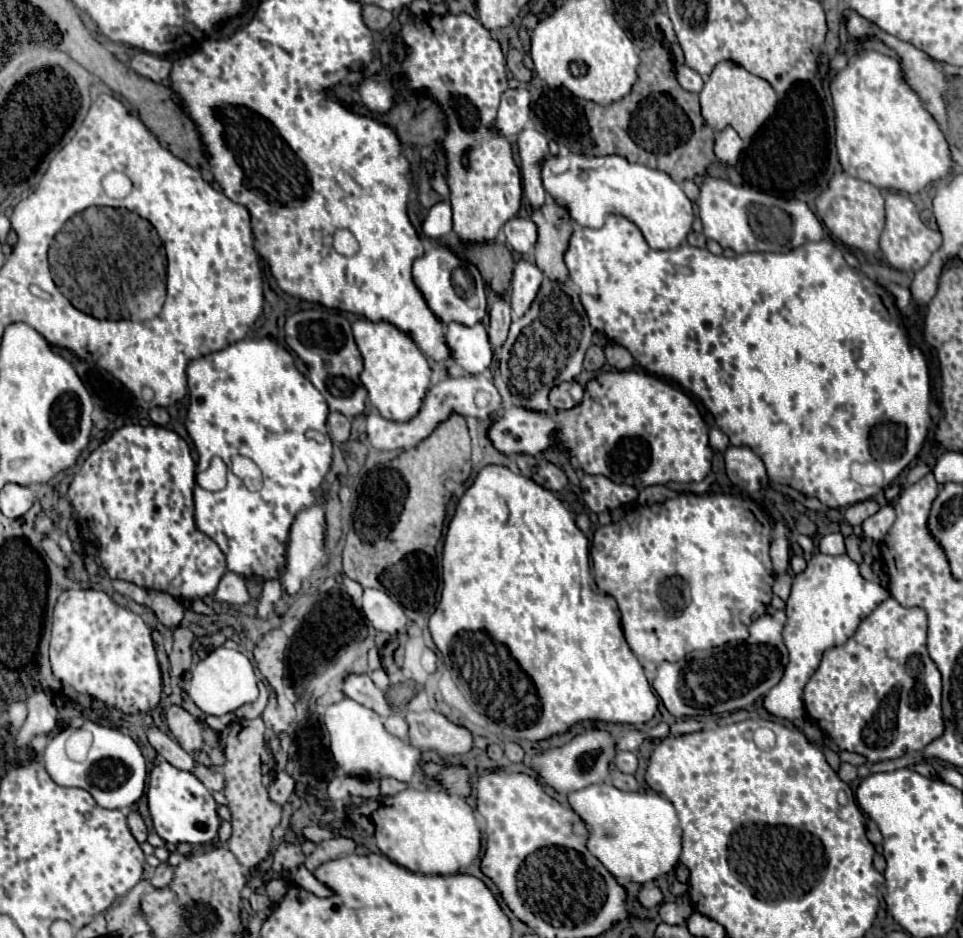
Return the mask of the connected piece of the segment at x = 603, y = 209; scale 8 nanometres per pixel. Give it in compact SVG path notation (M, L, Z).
M569 153L565 157L549 155L547 165L543 165L543 185L545 185L547 193L551 193L551 197L555 197L555 201L559 201L559 205L567 205L571 209L571 217L579 225L601 227L607 213L623 215L641 229L641 233L651 249L675 249L675 247L683 245L687 241L687 235L691 233L691 225L695 219L693 203L685 195L685 191L681 189L681 185L677 181L673 181L663 171L651 169L641 163L629 163L627 159L623 159L619 155L611 155L611 157L593 157L593 155L587 157L587 155L577 155L577 153Z

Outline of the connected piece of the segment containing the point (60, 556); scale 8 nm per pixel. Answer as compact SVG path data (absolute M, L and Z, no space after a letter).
M45 539L45 551L49 553L49 557L59 565L59 567L63 567L63 569L69 569L69 561L67 561L67 557L65 557L65 553L61 551L61 547L57 545L57 541L55 539Z

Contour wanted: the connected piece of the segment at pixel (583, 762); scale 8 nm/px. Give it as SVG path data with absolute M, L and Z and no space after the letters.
M587 731L585 735L575 737L561 749L543 751L533 759L533 767L543 775L543 779L557 791L557 793L571 793L577 789L585 789L587 785L605 781L609 775L609 761L615 757L615 743L609 733L605 731Z

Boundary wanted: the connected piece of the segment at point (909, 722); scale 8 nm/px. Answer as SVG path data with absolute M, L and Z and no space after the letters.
M885 599L869 617L865 617L855 635L849 637L849 641L841 647L833 647L833 649L827 649L827 653L823 653L823 659L821 659L821 665L819 669L815 671L815 675L807 681L805 689L803 689L803 701L805 701L805 709L807 713L811 715L811 719L815 719L823 731L827 731L827 735L839 745L839 749L843 751L851 751L851 753L859 753L863 755L867 761L875 763L875 761L885 761L885 759L897 759L897 757L903 757L907 751L909 753L915 753L915 751L921 751L925 745L929 745L933 739L939 739L945 731L945 725L943 725L943 709L941 709L941 673L937 669L937 665L931 661L929 653L927 653L927 645L925 645L925 637L927 637L927 613L925 609L921 607L901 607L895 599Z

